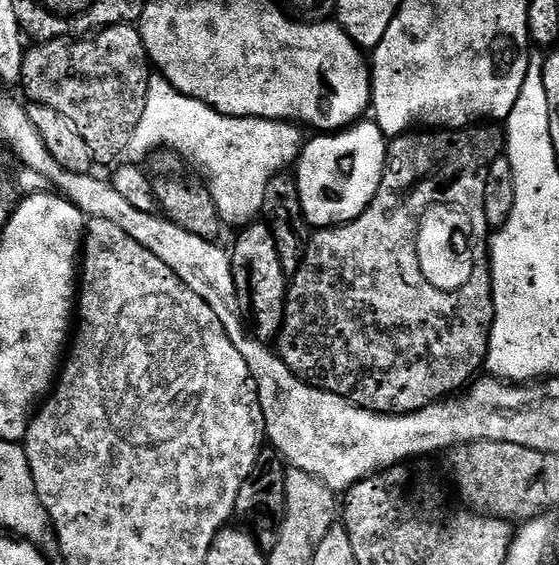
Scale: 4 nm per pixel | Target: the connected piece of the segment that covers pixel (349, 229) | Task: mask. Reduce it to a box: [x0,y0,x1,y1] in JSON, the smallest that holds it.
[277,124,504,414]

